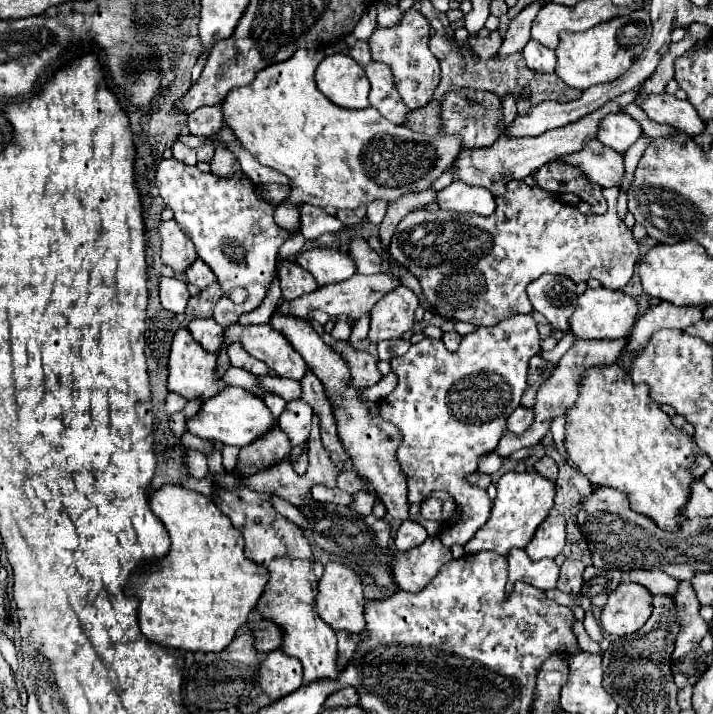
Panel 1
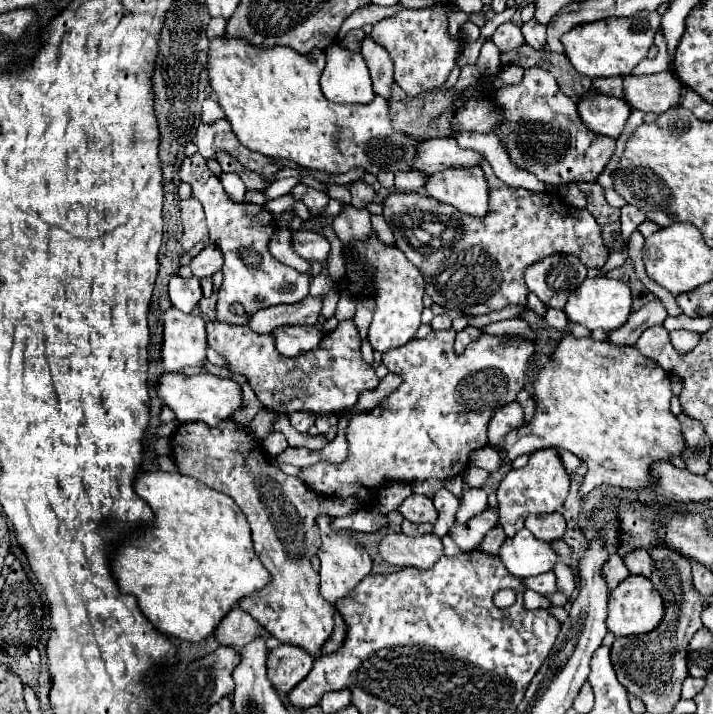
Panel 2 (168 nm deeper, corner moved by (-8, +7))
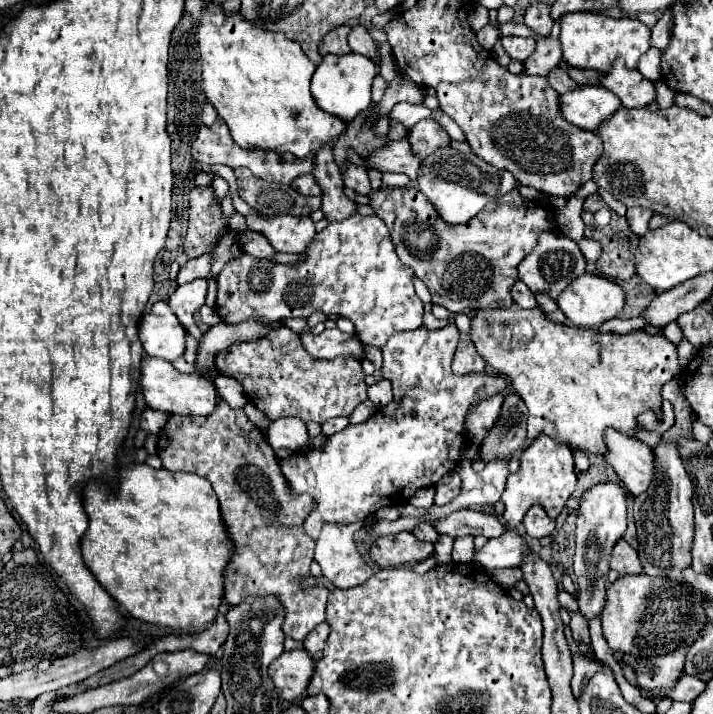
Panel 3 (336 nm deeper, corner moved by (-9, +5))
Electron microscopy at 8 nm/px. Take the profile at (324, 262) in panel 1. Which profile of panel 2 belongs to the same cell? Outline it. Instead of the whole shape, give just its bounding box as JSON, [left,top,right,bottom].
[292,230,330,266]

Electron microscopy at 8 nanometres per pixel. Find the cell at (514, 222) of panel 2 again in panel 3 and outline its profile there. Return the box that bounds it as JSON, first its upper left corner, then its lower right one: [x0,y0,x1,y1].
[369,188,557,314]

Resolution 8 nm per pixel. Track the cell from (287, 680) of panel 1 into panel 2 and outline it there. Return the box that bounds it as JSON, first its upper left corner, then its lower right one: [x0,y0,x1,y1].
[268,644,314,694]

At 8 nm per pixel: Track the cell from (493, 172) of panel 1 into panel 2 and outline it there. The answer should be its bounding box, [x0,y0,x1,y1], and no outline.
[412,138,484,174]

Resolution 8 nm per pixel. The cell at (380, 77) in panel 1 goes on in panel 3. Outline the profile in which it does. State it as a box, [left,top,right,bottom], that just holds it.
[349,24,377,62]

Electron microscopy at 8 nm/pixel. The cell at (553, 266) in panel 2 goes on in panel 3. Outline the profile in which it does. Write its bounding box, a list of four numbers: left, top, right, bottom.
[517,232,587,300]

